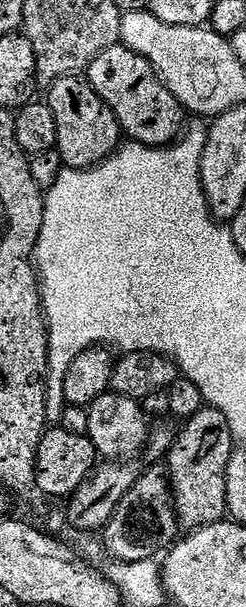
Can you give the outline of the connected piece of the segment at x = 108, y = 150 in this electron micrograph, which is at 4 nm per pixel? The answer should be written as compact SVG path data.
M78 76L57 78L49 83L48 90L48 103L56 120L56 154L66 161L65 165L71 170L88 170L105 162L124 138L112 108L108 108L89 82Z

